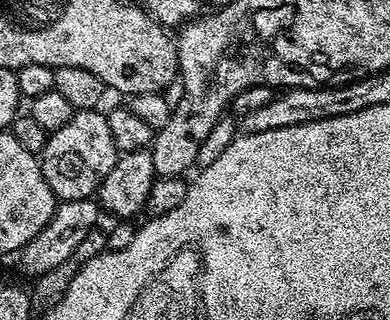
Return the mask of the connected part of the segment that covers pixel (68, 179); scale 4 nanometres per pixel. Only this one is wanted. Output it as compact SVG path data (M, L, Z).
M92 109L74 112L73 117L59 131L50 133L45 150L39 154L41 170L58 202L93 197L99 183L107 179L107 171L115 167L118 159L115 139L111 139L111 127L107 127L104 112Z

